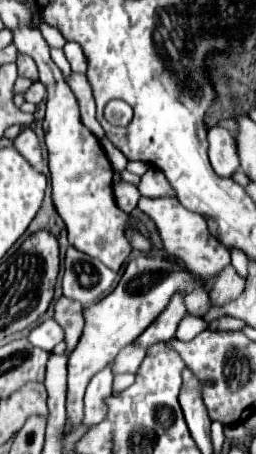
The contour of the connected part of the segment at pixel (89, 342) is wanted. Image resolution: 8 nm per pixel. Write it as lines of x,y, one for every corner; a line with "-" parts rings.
139,255
137,259
129,261
119,285
103,297
99,303
93,303
85,309
85,329
77,343
77,347
69,355
69,389
67,389
67,421
71,423
71,429
81,427
83,417
83,395
85,387
91,381
91,377
101,371
105,365
113,363
117,353
129,345
131,341
157,319
157,315
165,309
171,295
175,291
187,293
193,287
199,287
201,283
183,269
181,263
167,261
163,255

